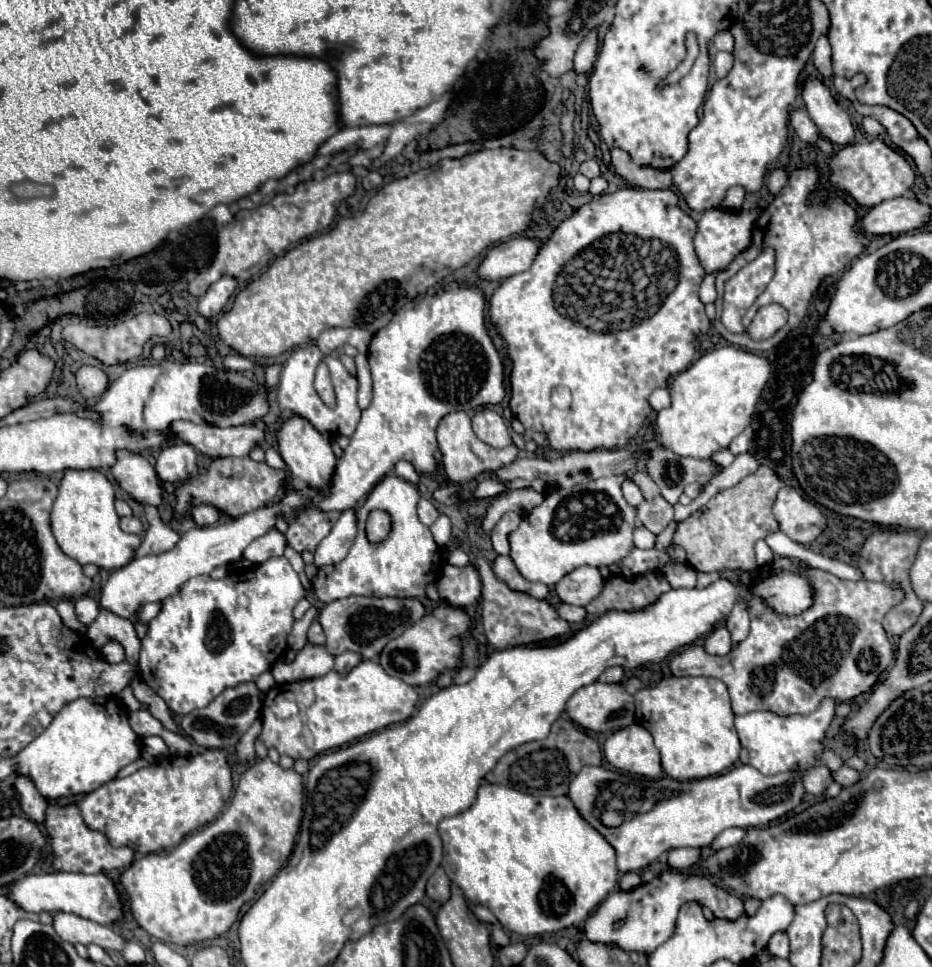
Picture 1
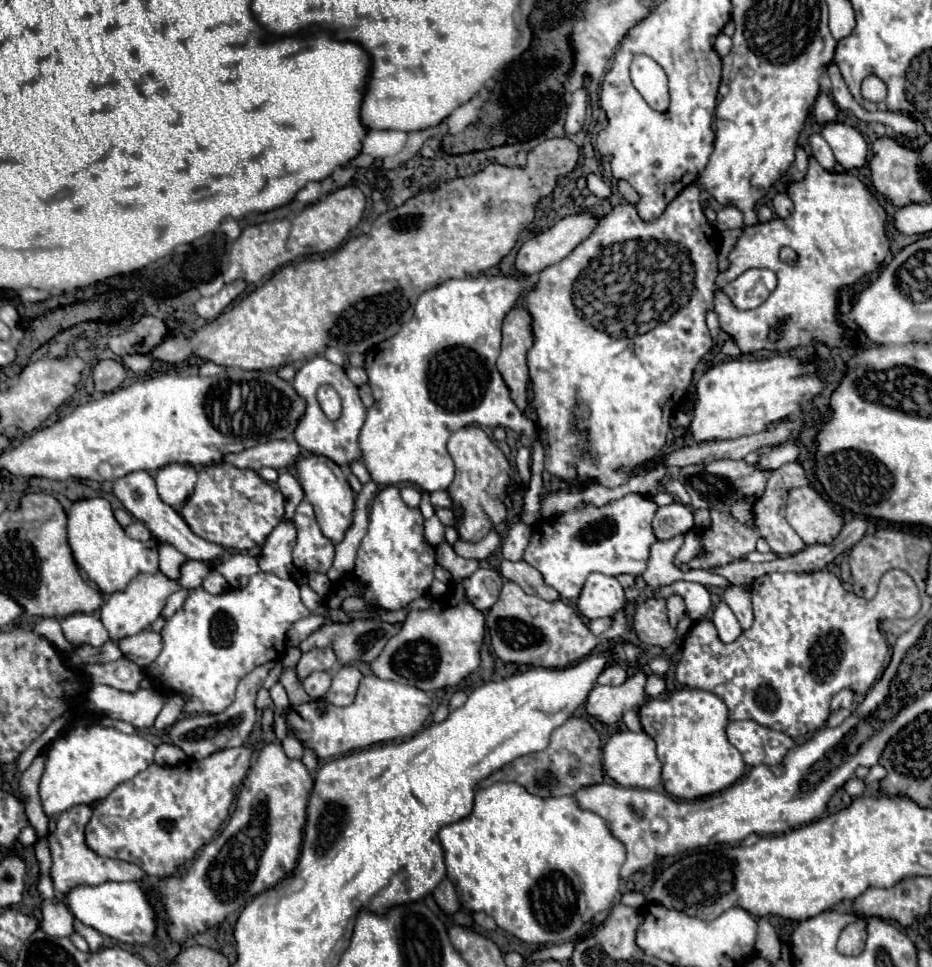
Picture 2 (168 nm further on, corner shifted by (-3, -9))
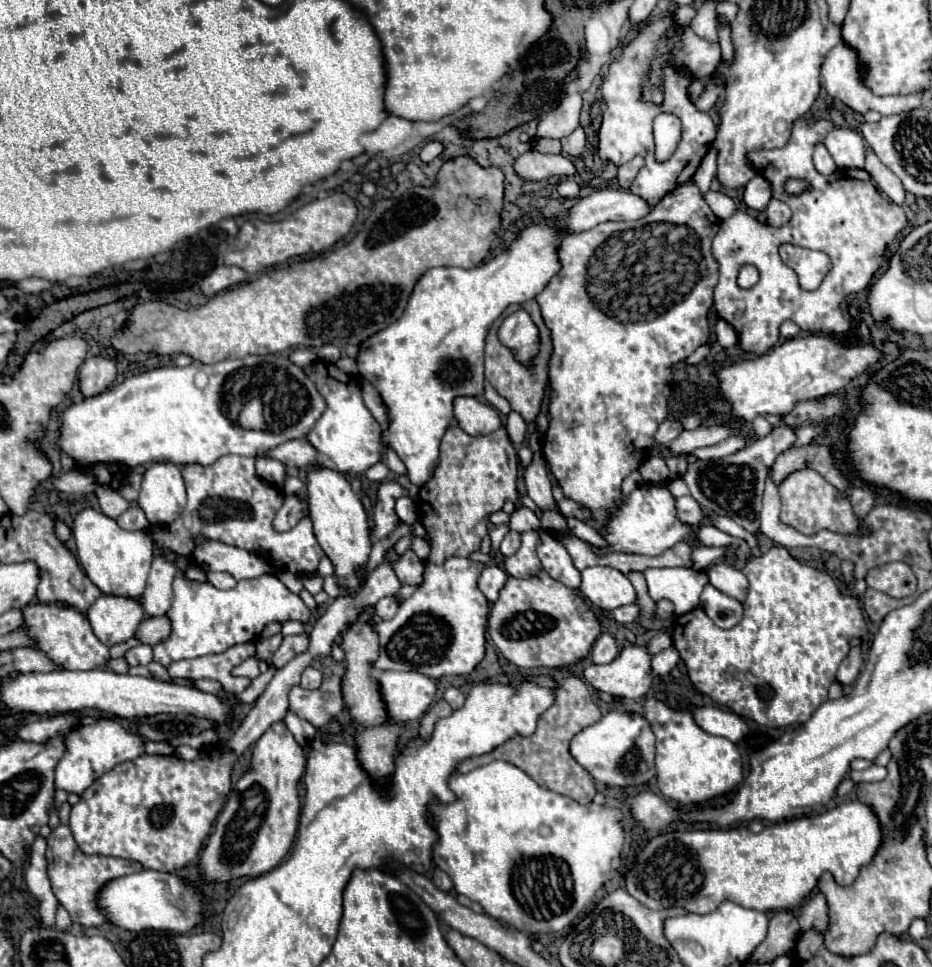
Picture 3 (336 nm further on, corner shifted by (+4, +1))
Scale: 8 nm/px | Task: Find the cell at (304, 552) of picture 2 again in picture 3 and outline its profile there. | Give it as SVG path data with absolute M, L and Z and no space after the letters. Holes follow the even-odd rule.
M222 456L218 462L210 466L200 466L200 464L188 464L182 468L186 492L188 492L188 502L186 510L166 528L160 530L150 530L148 534L152 540L162 548L162 550L172 550L184 556L184 538L202 534L212 540L220 540L250 552L266 552L278 566L280 562L286 568L298 576L302 574L312 574L318 568L320 558L324 556L324 550L320 548L312 522L308 516L304 516L292 530L288 532L274 532L272 528L272 518L282 506L282 492L268 482L262 482L262 478L256 478L254 470L256 458L246 458L246 456Z

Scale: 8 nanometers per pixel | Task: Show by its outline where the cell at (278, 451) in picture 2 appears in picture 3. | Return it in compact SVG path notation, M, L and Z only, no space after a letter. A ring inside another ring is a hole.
M306 438L284 442L282 446L268 450L266 456L280 460L282 464L294 466L294 468L308 468L310 464L316 464L316 450L312 448L312 444Z

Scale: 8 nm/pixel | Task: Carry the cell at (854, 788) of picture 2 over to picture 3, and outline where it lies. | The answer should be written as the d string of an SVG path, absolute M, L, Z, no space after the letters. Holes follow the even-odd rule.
M872 764L870 768L866 768L862 772L850 772L850 778L852 778L854 784L858 784L858 782L878 782L884 776L886 776L886 768L876 766L876 764Z

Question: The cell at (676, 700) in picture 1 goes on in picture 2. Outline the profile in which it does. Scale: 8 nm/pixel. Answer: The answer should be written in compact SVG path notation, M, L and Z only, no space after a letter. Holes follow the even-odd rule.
M683 688L667 700L649 700L639 708L639 716L643 730L657 742L657 756L663 758L663 786L673 798L705 798L729 788L745 774L741 752L725 736L727 708L715 694Z

